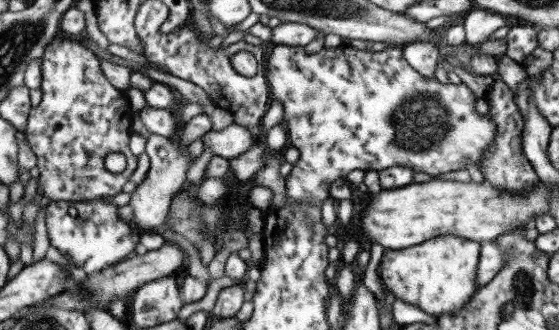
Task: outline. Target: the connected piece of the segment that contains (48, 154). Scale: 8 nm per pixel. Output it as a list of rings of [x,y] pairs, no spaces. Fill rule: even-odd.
[[[54,39],[42,56],[42,101],[30,110],[24,131],[31,151],[36,155],[36,165],[40,170],[38,180],[40,191],[48,198],[58,200],[93,200],[102,196],[115,196],[122,191],[124,183],[130,179],[137,167],[135,157],[128,147],[133,129],[137,128],[135,114],[131,110],[127,93],[110,84],[102,72],[102,64],[90,49],[76,41]],[[119,153],[126,156],[128,165],[122,173],[110,173],[105,169],[106,156]]]

